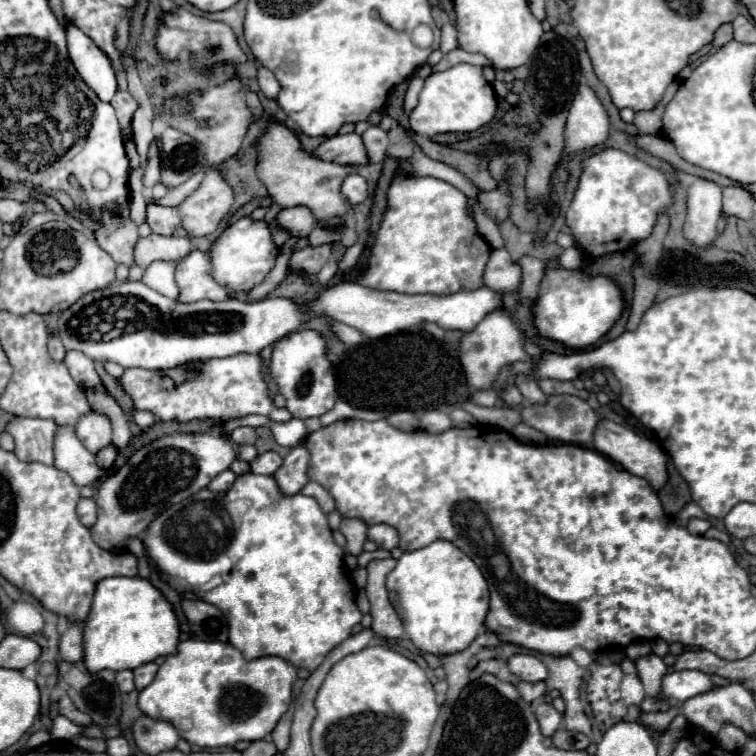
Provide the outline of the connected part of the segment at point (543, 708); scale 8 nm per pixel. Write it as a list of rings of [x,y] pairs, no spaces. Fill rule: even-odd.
[[[546,702],[536,708],[536,718],[538,718],[540,730],[544,732],[544,736],[552,736],[562,724],[562,714],[556,712],[552,704],[546,704]]]

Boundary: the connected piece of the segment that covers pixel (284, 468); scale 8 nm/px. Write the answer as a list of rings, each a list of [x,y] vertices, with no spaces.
[[[304,444],[290,450],[290,454],[284,458],[284,464],[280,466],[280,472],[276,472],[276,482],[284,494],[296,494],[300,492],[308,482],[308,468],[310,468],[310,452]]]

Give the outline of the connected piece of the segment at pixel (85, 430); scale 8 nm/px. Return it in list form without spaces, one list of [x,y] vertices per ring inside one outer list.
[[[96,410],[86,412],[76,424],[76,436],[90,452],[96,454],[100,448],[112,442],[112,426],[108,416]]]

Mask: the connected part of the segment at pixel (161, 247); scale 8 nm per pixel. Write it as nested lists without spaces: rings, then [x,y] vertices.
[[[150,234],[148,238],[140,238],[136,244],[136,264],[140,268],[148,268],[156,260],[176,262],[182,260],[190,252],[188,238],[164,238],[158,234]]]

